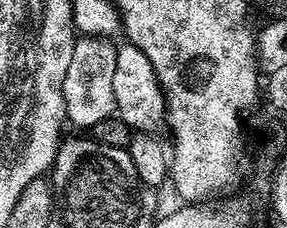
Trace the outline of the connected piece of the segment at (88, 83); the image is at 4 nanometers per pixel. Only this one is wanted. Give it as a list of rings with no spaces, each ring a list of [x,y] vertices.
[[[81,36],[74,39],[71,50],[71,66],[67,66],[67,78],[63,78],[65,114],[70,125],[78,124],[89,130],[97,122],[112,117],[115,112],[115,62],[117,48],[100,36]]]

